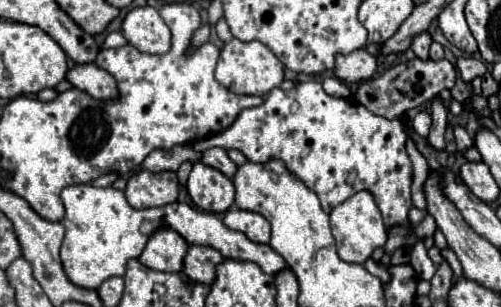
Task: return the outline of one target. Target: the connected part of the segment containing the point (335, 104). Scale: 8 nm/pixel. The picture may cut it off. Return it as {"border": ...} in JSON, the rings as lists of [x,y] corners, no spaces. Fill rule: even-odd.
{"border":[[[307,81],[289,91],[273,89],[263,105],[243,109],[231,127],[197,141],[193,147],[197,151],[209,147],[239,149],[253,163],[279,159],[319,197],[325,213],[353,193],[367,189],[381,209],[385,227],[391,229],[393,225],[411,227],[407,213],[413,207],[413,167],[405,155],[405,141],[407,125],[403,119],[373,115],[359,103],[347,103],[345,99],[327,95],[319,81]],[[351,169],[357,169],[359,177],[349,185],[347,175]]]}

